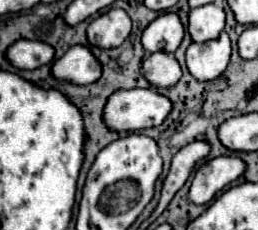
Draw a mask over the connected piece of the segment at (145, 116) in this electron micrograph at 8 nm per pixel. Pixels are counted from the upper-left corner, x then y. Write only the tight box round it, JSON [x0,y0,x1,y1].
[103,89,171,133]

